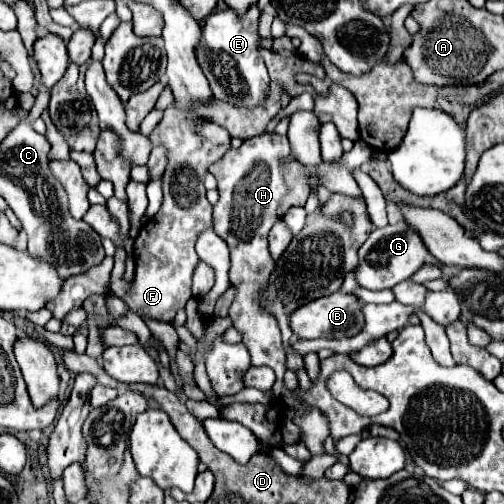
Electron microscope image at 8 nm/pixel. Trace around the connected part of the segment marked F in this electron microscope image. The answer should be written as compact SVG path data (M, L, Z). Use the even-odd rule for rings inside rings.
M167 107L165 117L149 135L153 145L165 145L169 165L163 175L163 205L147 225L141 227L135 239L135 279L131 289L123 295L129 311L143 319L157 319L169 323L179 309L191 299L191 275L199 263L195 253L195 239L199 231L213 227L213 207L205 197L203 177L211 163L221 159L229 149L229 133L217 123L197 123L185 111Z

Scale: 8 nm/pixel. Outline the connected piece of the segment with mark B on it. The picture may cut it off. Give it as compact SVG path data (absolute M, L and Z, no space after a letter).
M333 293L323 299L315 299L307 303L307 307L299 307L299 311L293 311L289 315L291 329L299 339L317 339L317 337L351 337L357 335L363 329L363 315L361 315L361 303L351 293Z

